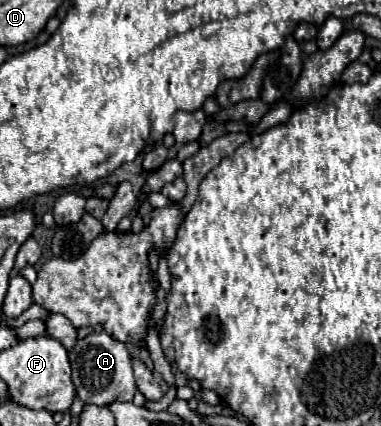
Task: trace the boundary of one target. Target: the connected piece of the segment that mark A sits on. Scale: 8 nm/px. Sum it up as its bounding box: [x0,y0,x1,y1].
[71,333,137,405]

